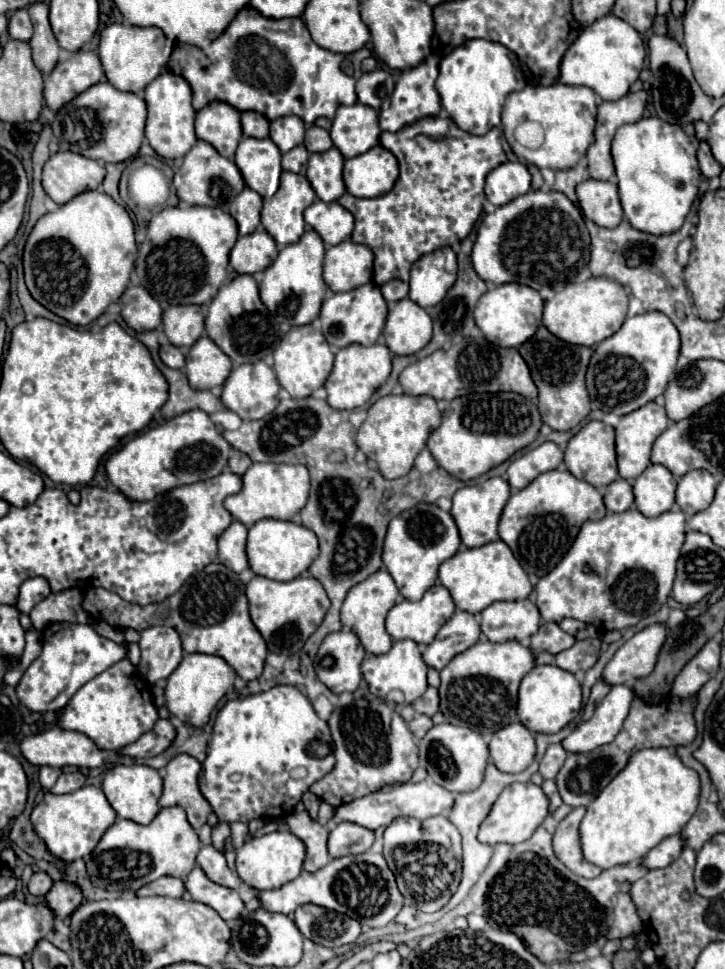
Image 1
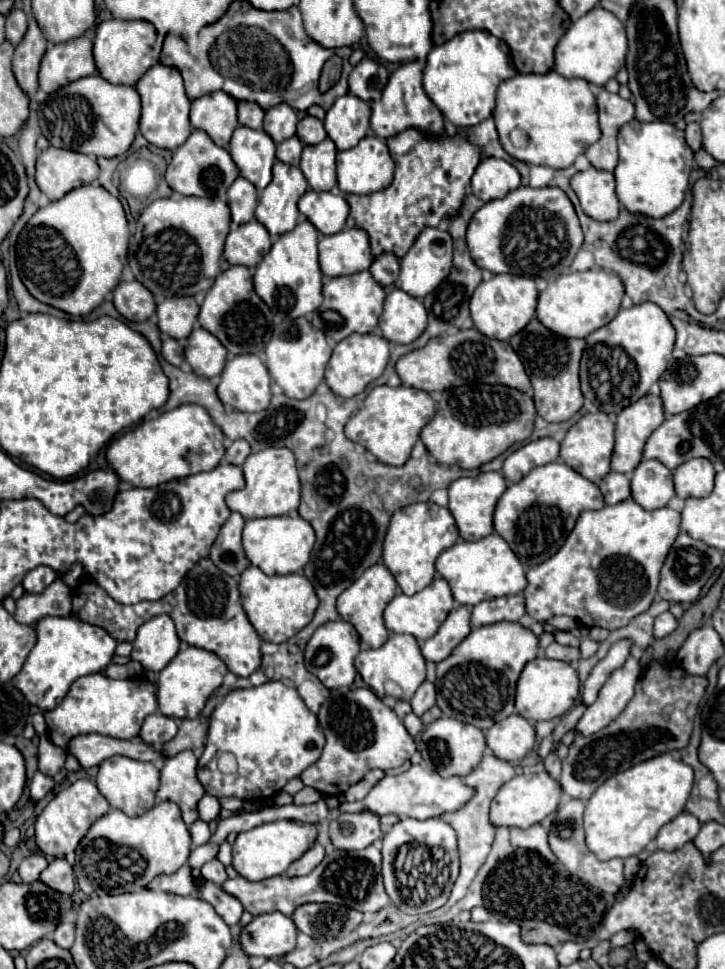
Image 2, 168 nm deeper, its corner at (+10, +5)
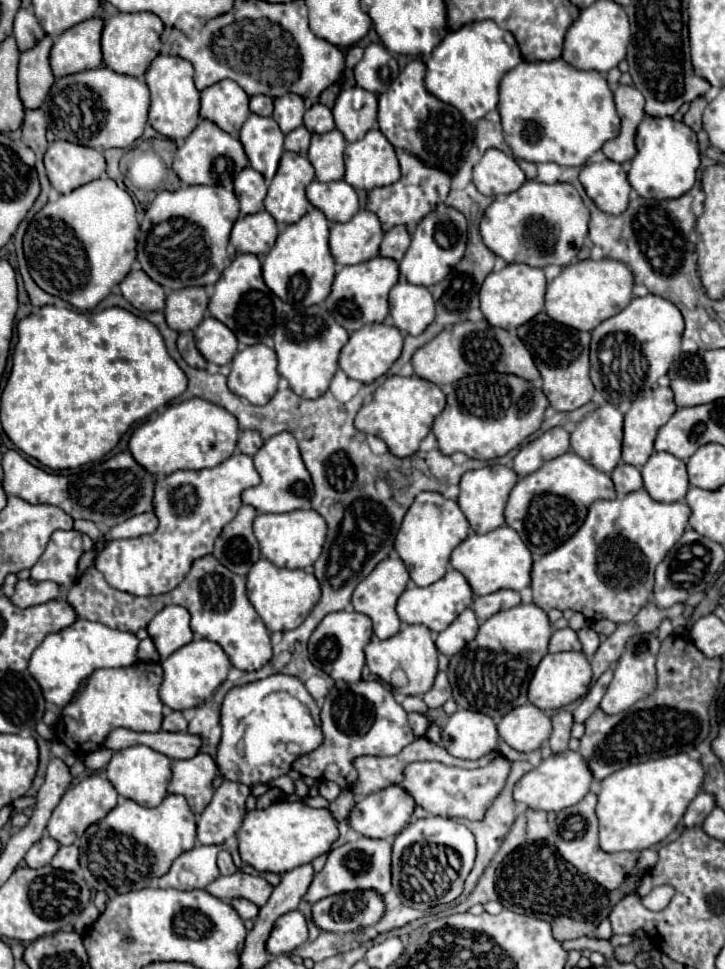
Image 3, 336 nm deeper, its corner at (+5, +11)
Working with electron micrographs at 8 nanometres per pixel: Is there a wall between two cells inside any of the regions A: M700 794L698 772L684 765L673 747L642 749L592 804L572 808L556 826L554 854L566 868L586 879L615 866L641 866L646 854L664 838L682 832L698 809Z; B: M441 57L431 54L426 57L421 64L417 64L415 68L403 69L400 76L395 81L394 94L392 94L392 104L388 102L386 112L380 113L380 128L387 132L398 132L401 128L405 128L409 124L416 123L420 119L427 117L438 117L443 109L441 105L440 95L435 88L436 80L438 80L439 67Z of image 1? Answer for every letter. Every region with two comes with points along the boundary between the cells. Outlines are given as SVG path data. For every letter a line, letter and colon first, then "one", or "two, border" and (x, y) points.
A: two, border (587, 807), (579, 823), (581, 850), (583, 857), (588, 862), (595, 863), (605, 870)
B: one

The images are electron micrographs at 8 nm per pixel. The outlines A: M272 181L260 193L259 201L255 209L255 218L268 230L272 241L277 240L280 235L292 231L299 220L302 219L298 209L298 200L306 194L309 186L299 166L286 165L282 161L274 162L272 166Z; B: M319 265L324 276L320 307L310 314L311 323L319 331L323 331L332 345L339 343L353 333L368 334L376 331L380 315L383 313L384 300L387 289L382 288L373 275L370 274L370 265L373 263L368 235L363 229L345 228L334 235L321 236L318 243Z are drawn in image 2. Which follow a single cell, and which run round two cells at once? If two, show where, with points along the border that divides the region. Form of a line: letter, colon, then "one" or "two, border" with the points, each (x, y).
A: one
B: two, border (368, 270), (359, 270), (352, 274), (324, 279)

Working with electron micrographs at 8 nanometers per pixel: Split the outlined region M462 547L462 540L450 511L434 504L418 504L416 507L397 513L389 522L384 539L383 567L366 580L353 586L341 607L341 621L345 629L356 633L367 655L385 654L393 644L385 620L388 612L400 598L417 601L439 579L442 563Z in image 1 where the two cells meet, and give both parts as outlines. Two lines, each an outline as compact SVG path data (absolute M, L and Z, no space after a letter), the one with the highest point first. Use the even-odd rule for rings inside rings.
M420 503L397 513L389 522L383 546L383 567L390 572L401 598L417 601L438 581L442 563L457 554L461 547L458 525L450 511L442 510L436 503Z
M381 567L380 570L368 576L366 580L353 586L348 595L346 595L341 607L343 627L356 633L367 655L385 654L390 650L393 638L386 631L385 620L388 612L397 604L400 598L399 588L396 587L390 572L385 567Z

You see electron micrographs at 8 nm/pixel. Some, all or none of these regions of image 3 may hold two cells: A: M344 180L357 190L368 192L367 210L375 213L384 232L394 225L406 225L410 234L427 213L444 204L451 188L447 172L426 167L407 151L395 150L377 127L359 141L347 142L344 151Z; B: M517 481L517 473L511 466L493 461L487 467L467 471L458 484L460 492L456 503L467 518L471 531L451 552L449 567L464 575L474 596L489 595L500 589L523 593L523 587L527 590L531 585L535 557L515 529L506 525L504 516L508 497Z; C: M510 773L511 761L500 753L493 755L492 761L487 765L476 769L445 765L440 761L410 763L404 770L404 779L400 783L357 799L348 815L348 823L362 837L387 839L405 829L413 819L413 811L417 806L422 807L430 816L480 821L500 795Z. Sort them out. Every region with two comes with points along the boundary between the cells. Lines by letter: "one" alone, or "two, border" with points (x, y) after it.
A: two, border (397, 151), (395, 153), (400, 177), (395, 182), (372, 188), (368, 192)
B: two, border (505, 524), (503, 523), (484, 533), (471, 531)
C: two, border (398, 783), (411, 795), (417, 805)

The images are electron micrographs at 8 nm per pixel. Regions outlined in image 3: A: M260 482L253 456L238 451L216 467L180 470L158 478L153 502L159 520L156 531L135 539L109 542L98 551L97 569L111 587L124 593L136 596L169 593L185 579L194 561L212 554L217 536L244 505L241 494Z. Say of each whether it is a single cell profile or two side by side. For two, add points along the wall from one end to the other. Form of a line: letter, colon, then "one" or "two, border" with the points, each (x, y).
A: one

